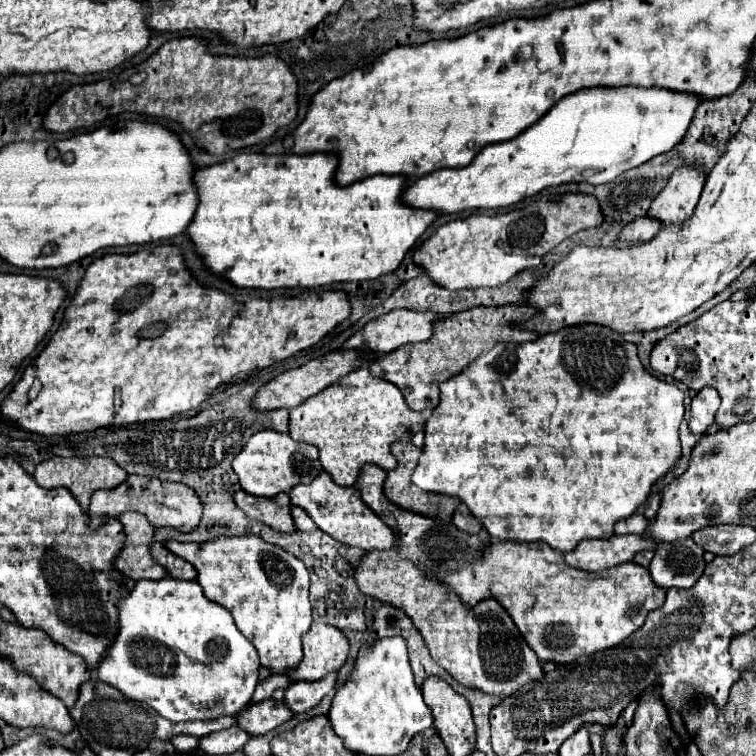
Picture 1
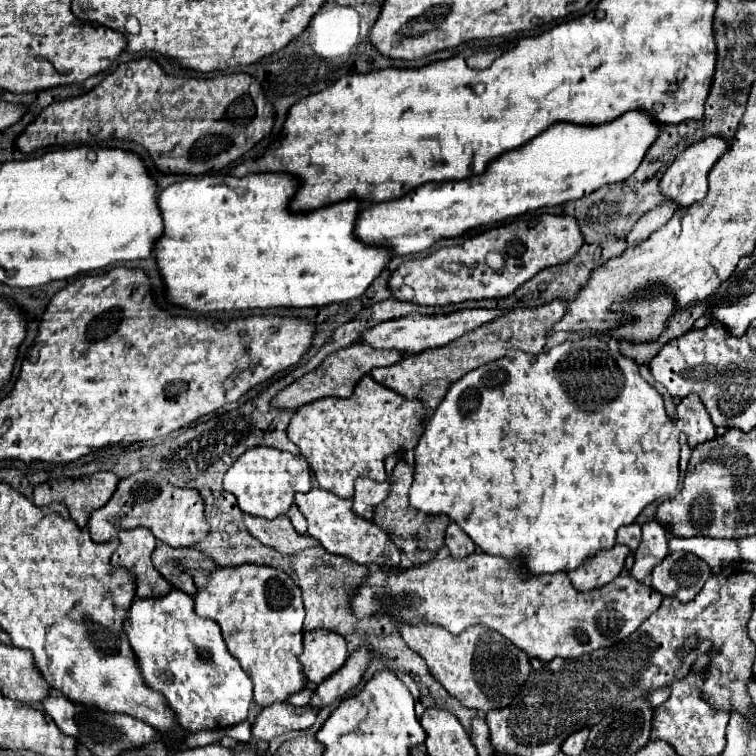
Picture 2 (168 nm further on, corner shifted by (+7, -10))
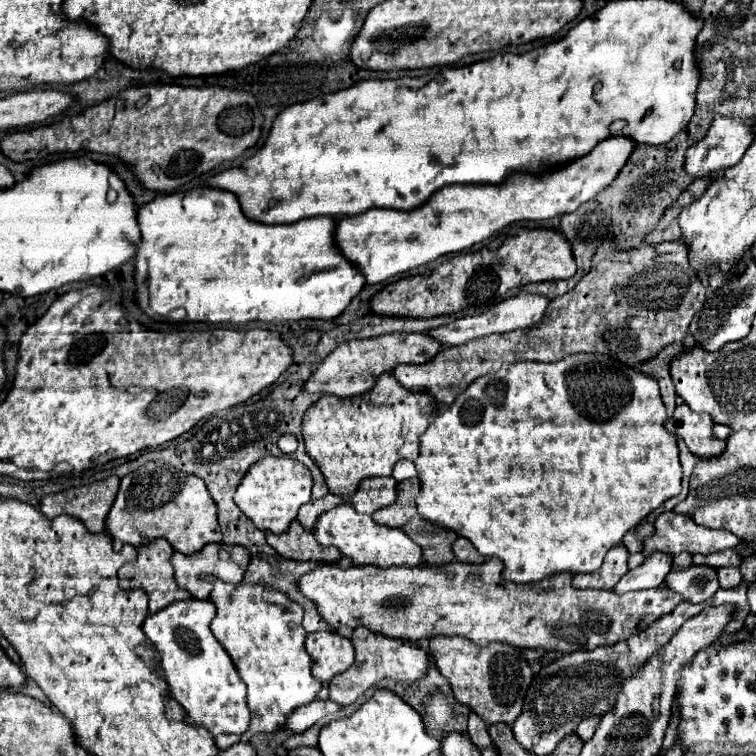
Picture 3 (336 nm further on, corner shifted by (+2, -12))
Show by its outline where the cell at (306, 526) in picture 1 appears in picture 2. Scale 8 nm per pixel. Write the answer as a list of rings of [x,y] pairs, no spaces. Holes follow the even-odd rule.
[[[292,506],[292,510],[288,510],[288,518],[300,534],[306,534],[306,518],[300,514],[300,510],[296,506]]]

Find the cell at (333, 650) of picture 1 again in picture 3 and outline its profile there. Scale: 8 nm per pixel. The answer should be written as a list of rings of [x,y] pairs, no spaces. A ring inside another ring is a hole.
[[[337,632],[307,634],[305,648],[313,660],[311,674],[321,682],[329,682],[335,674],[345,672],[355,660],[351,640]]]

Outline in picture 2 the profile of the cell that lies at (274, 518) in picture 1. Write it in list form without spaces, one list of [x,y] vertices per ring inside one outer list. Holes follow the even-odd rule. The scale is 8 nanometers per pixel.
[[[282,514],[280,518],[274,518],[272,522],[264,522],[264,518],[244,516],[244,522],[248,532],[254,538],[258,538],[264,546],[274,548],[280,554],[296,554],[300,550],[318,546],[314,538],[310,538],[308,534],[298,534],[286,514]]]

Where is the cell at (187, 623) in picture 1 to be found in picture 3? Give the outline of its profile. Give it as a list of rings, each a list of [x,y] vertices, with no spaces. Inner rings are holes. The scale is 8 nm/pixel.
[[[177,600],[161,612],[149,614],[143,622],[147,640],[139,646],[143,660],[171,686],[171,694],[185,708],[189,722],[203,726],[211,736],[221,732],[245,734],[249,730],[251,712],[247,706],[247,686],[241,680],[231,656],[211,632],[215,606],[209,600]]]

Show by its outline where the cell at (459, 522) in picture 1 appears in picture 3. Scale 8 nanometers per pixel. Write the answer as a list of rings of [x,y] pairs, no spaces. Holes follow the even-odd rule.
[[[457,538],[455,540],[455,544],[453,544],[453,552],[455,552],[455,556],[457,556],[457,560],[461,560],[461,562],[467,562],[467,564],[483,564],[487,558],[485,556],[481,556],[479,552],[477,552],[477,548],[473,548],[473,544],[469,542],[469,540],[465,540],[465,538]]]

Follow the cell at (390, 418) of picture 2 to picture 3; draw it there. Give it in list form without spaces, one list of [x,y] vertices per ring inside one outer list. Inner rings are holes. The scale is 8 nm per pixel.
[[[383,374],[377,384],[361,394],[351,398],[337,398],[331,394],[321,396],[311,404],[303,416],[303,442],[307,454],[317,462],[319,470],[325,476],[329,490],[337,496],[353,496],[359,482],[371,476],[391,476],[397,460],[415,460],[419,456],[419,438],[429,428],[433,418],[439,414],[439,402],[429,394],[415,394],[403,388],[391,374]]]

